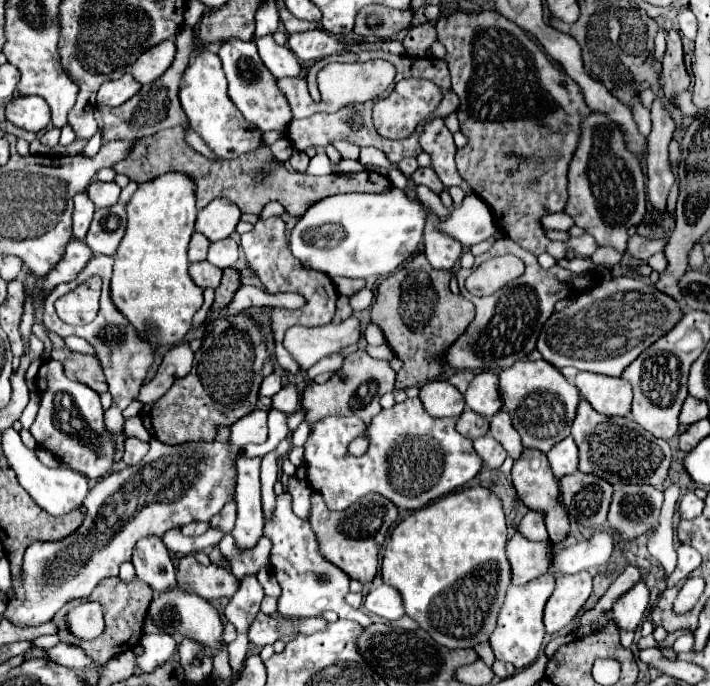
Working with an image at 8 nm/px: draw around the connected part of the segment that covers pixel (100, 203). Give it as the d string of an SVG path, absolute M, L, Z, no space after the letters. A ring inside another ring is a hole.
M112 181L112 183L90 183L88 187L88 197L94 201L96 207L112 207L114 203L118 203L118 195L120 195L120 187Z

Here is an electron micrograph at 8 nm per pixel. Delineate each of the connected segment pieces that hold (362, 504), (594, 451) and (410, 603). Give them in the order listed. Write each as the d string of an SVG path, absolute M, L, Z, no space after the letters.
M312 493L312 509L308 515L308 521L312 523L312 529L318 537L320 553L326 557L326 561L334 563L338 569L342 569L350 579L364 583L370 583L378 569L378 555L380 547L398 521L398 509L394 503L384 499L382 495L370 493L358 503L350 505L346 511L330 511L322 499L322 495Z
M580 397L576 419L572 423L572 437L580 451L582 473L592 473L610 485L622 483L650 483L654 487L662 485L668 467L670 467L670 445L664 439L652 437L648 431L642 431L638 423L628 417L608 417L592 409L592 405Z
M476 485L442 497L428 507L414 511L402 519L390 535L382 557L382 581L392 585L404 599L406 615L410 615L436 643L448 649L474 647L486 643L496 627L498 611L510 587L510 563L506 559L508 527L500 499Z

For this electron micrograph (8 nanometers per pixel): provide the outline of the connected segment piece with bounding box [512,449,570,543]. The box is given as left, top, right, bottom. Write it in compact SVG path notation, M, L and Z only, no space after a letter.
M526 449L520 459L514 463L512 467L512 485L520 497L520 501L530 507L530 509L536 509L536 511L544 511L546 513L546 527L548 527L548 535L550 535L550 541L552 543L560 543L562 539L566 539L568 535L568 513L564 509L562 503L558 503L558 483L550 471L550 465L548 465L548 459L544 453L540 451L534 451L534 449Z

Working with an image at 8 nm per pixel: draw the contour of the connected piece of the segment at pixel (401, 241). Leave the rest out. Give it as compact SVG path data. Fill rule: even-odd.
M388 187L382 193L346 193L326 197L320 203L314 203L304 217L296 223L290 233L290 249L292 255L306 267L314 271L322 271L330 277L352 277L352 279L368 279L378 275L392 273L402 261L422 251L424 243L424 227L430 211L414 197L410 197L404 189Z

